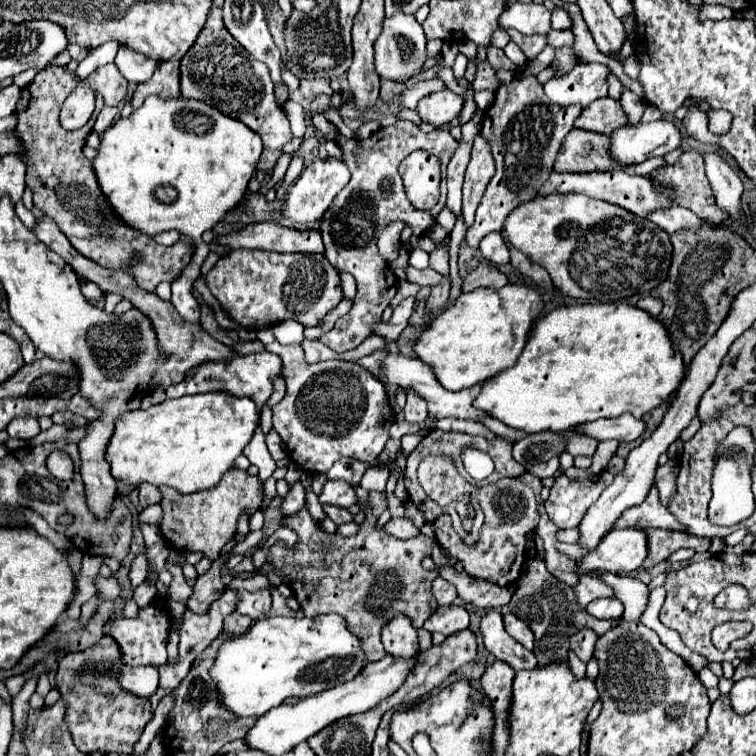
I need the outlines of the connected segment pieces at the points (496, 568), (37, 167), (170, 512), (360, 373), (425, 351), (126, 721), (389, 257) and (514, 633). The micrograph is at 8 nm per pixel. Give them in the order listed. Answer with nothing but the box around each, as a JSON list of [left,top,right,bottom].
[[435,479,539,585],[13,65,195,291],[161,469,259,559],[257,329,393,473],[415,283,541,391],[55,635,153,755],[377,223,403,261],[503,613,533,649]]

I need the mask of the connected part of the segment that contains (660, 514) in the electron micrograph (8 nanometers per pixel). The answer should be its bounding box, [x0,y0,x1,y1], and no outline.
[613,485,685,531]

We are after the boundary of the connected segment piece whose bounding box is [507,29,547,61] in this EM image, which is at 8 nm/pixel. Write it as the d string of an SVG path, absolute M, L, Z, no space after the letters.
M509 29L507 33L509 33L511 41L517 43L519 49L525 53L527 61L535 59L545 49L545 45L547 45L547 35L529 35L527 37L527 35L523 35L523 33L515 31L515 29Z

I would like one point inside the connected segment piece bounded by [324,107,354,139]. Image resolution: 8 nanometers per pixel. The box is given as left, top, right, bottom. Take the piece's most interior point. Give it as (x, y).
(332, 114)

